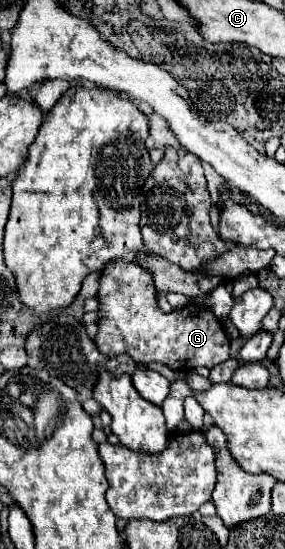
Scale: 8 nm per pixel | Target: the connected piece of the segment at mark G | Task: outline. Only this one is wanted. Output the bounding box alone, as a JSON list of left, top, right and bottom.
[95,261,231,371]

